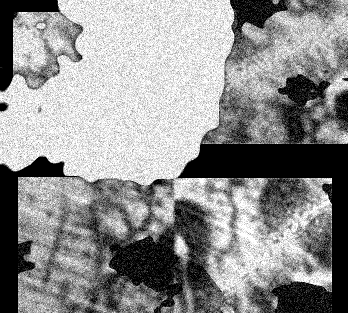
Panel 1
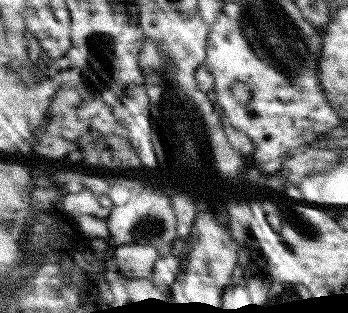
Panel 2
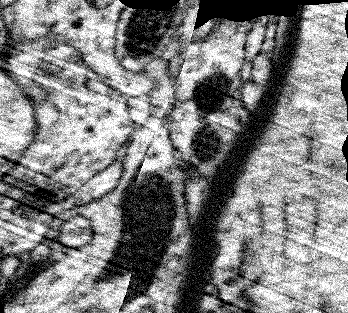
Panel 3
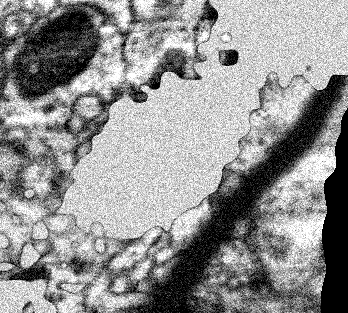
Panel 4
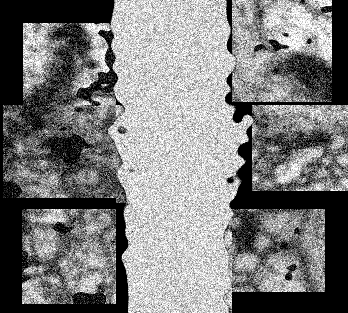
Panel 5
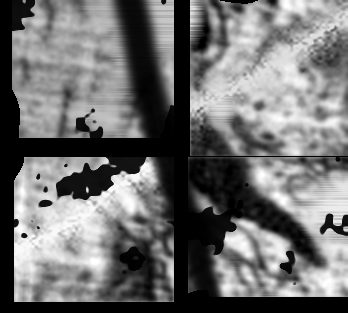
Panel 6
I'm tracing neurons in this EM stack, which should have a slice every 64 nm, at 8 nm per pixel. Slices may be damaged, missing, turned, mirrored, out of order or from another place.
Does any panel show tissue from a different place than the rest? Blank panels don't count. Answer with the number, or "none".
5

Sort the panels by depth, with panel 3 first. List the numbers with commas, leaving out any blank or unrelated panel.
3, 6, 2, 4, 1

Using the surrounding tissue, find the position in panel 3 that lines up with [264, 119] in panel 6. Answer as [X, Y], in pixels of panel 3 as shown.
[105, 143]

